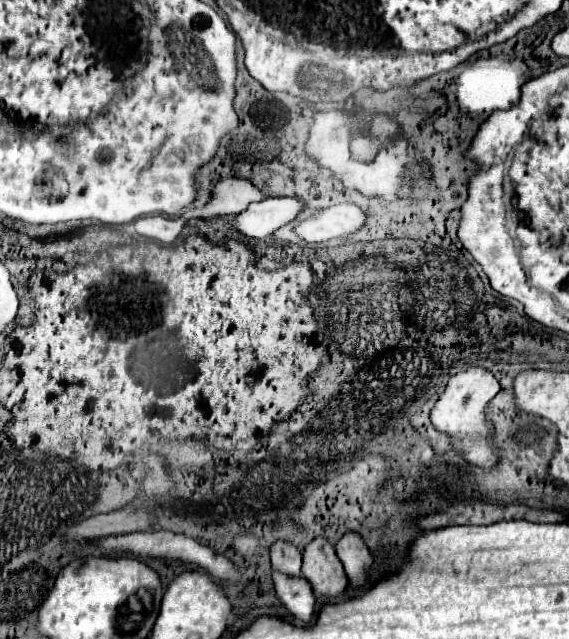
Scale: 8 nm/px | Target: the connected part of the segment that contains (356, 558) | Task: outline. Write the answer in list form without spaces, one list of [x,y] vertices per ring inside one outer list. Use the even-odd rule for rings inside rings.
[[[347,532],[341,536],[341,540],[335,544],[337,556],[345,566],[345,572],[353,584],[363,584],[367,576],[367,568],[371,566],[371,554],[357,532]]]

